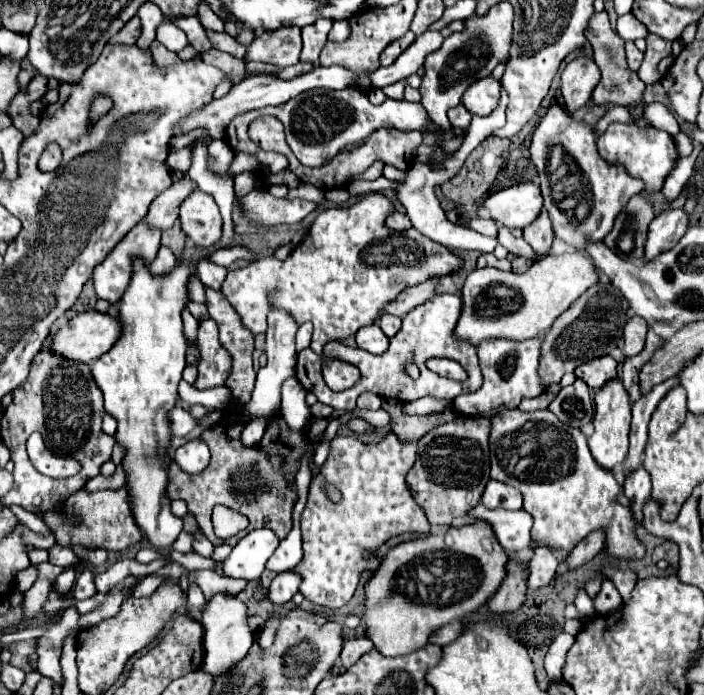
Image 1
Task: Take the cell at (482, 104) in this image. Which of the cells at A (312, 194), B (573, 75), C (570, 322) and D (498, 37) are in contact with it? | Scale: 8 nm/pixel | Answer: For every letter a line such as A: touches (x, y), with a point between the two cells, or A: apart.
A: apart
B: apart
C: apart
D: touches (472, 83)

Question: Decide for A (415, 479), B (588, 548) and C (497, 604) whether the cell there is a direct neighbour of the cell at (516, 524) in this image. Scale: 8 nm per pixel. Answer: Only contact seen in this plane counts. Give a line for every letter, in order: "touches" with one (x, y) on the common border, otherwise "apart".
A: touches (472, 507)
B: apart
C: touches (517, 561)

